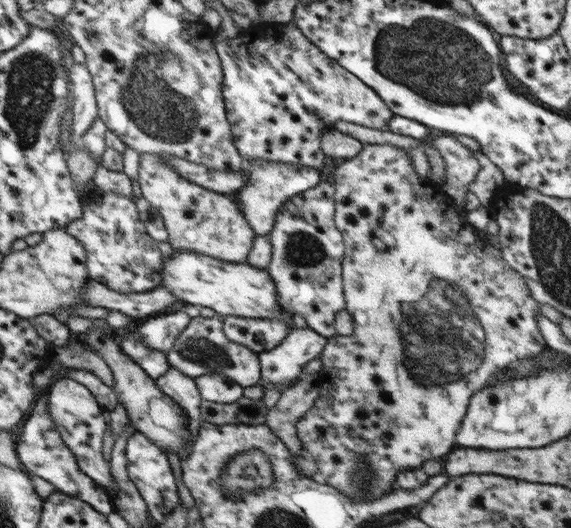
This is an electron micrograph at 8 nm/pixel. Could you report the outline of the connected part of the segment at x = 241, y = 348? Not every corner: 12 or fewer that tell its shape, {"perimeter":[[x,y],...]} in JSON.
{"perimeter":[[225,316],[191,318],[168,363],[192,379],[220,373],[243,388],[258,354],[226,338]]}

